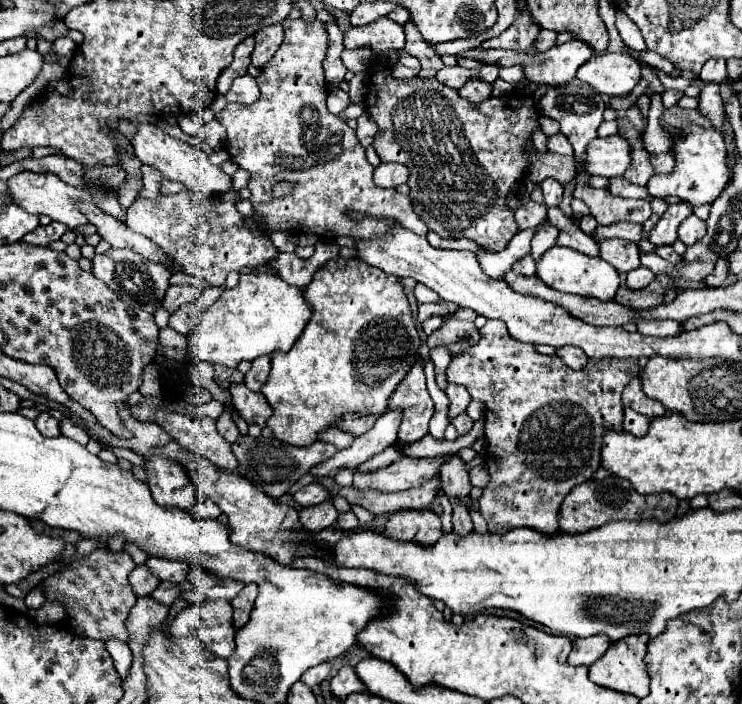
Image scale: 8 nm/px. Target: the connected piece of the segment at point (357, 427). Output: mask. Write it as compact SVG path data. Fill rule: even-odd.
M344 415L342 423L340 423L340 429L350 431L350 433L354 433L354 435L358 437L358 435L366 433L368 429L372 429L374 421L376 421L376 415L364 415L364 417L358 417L358 415Z

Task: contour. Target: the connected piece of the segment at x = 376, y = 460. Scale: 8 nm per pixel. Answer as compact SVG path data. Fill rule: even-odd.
M396 443L392 447L386 447L380 455L374 455L372 459L368 459L366 463L362 463L358 467L358 471L374 471L374 469L382 469L382 467L388 467L396 461L400 461L404 455L400 453L400 449L396 447Z

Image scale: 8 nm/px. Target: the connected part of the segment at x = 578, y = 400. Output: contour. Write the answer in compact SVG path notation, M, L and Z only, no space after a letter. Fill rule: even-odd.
M488 321L478 345L452 357L448 381L464 385L472 399L484 403L486 451L484 463L490 471L490 483L478 501L478 509L488 521L490 533L506 533L514 527L532 527L542 533L556 533L560 523L560 505L572 487L588 481L600 467L600 447L604 429L622 429L622 389L628 379L640 373L636 361L592 359L584 369L574 371L558 355L542 355L532 343L522 343L508 335L500 321Z

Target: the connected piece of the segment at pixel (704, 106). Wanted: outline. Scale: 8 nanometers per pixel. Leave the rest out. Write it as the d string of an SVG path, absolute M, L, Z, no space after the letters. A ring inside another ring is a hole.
M710 81L702 87L702 93L700 93L700 105L698 109L710 117L712 125L722 131L722 123L724 123L724 109L722 109L722 97L718 93L718 87L720 83L716 81Z

